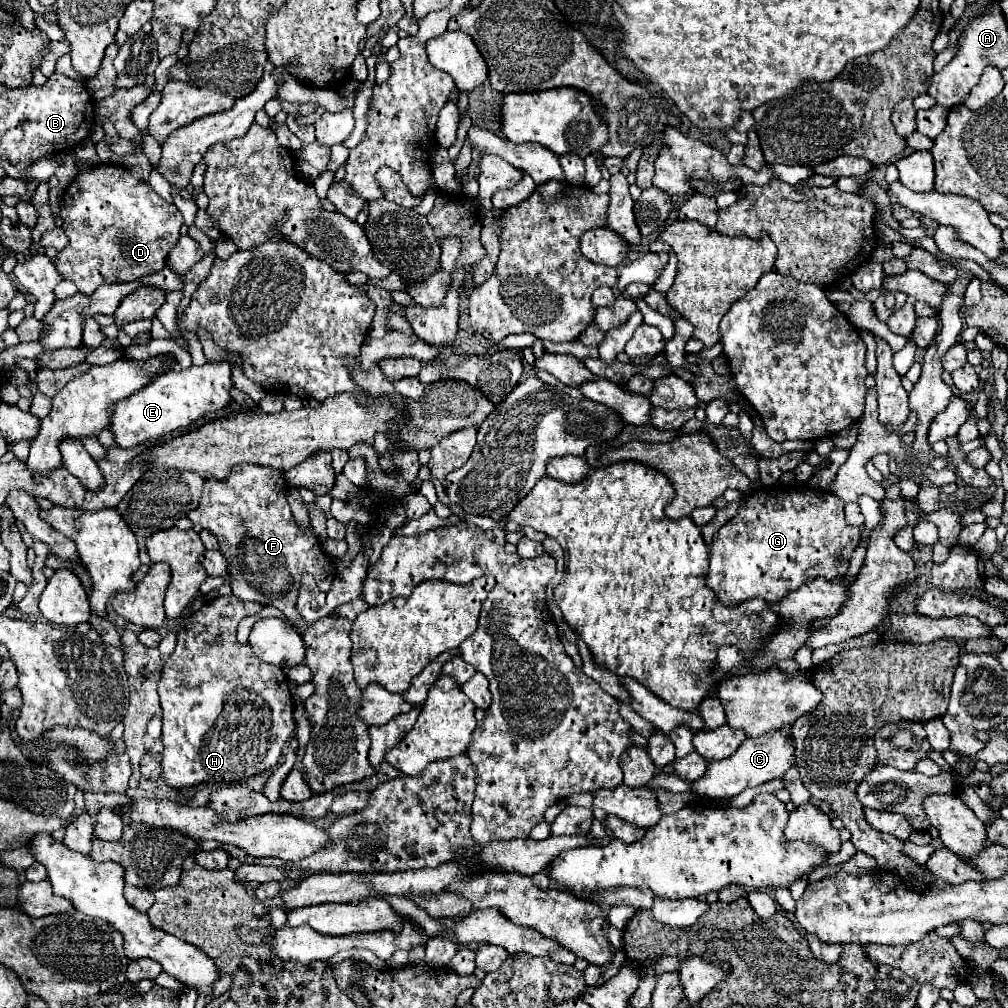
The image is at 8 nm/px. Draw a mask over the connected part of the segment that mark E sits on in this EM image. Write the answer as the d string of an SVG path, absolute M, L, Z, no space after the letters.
M208 362L204 366L190 366L188 370L172 368L168 372L162 372L162 376L152 380L136 394L128 396L126 400L120 400L114 406L110 428L120 448L146 444L150 440L170 436L180 428L190 428L196 420L200 420L200 416L208 412L224 410L228 404L232 404L232 388L234 382L230 362Z

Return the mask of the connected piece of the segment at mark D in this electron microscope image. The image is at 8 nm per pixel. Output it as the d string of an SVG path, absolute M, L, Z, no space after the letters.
M100 164L74 178L62 196L62 222L68 246L58 253L54 265L58 272L64 274L64 278L70 278L78 286L82 294L92 294L102 284L134 282L160 272L166 264L168 252L180 236L180 226L184 224L180 210L162 200L148 182L136 180L128 170L112 164Z

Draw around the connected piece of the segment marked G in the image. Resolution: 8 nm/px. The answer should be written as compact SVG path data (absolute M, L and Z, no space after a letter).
M806 484L764 486L750 494L740 506L738 514L714 534L714 540L710 544L710 566L706 584L728 606L734 606L748 598L778 602L790 592L798 590L802 584L816 580L818 576L826 580L836 580L844 576L848 570L848 560L858 542L860 528L846 524L844 502L836 494L826 490L814 490Z

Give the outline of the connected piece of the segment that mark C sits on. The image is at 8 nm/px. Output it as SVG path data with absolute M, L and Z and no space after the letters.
M772 730L758 738L748 738L740 744L740 748L724 760L710 762L706 774L700 780L690 782L692 792L708 798L732 798L740 794L748 786L758 786L772 778L782 778L784 772L794 764L794 746L780 730Z

